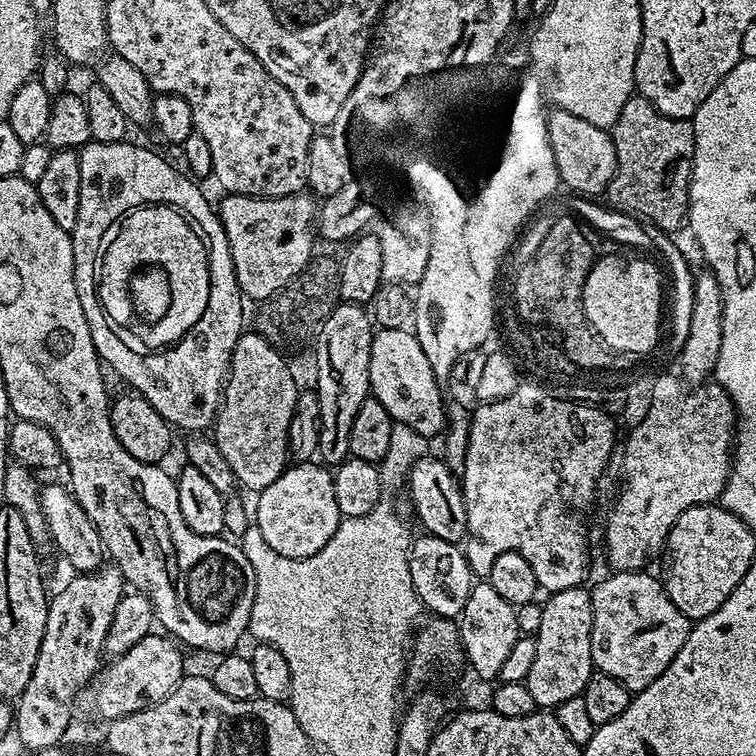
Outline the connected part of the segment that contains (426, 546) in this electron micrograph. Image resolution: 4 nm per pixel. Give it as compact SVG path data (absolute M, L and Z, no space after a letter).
M427 534L415 537L412 542L410 551L408 552L408 561L410 562L410 578L414 584L415 593L418 594L421 605L428 611L432 610L432 614L443 619L455 619L459 617L462 609L465 608L466 598L474 583L472 571L469 564L465 560L463 549L454 543L448 543L445 539Z

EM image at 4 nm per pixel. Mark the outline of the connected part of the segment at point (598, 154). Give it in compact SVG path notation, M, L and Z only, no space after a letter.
M553 107L547 113L550 150L554 150L554 162L560 175L561 185L569 188L572 194L596 198L600 192L607 193L608 184L616 173L616 151L612 133L607 128L593 126L583 118L574 118L566 110Z

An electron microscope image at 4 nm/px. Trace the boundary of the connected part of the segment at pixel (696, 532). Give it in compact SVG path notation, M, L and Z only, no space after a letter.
M701 506L686 510L674 522L672 533L664 542L662 583L670 602L695 622L706 618L742 582L744 572L754 558L753 533L739 523L730 510L722 506Z

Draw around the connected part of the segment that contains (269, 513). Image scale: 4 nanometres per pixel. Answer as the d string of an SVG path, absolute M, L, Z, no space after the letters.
M296 462L285 467L284 473L263 488L255 500L254 526L262 534L266 546L295 560L318 554L318 550L334 538L334 530L338 530L342 519L338 501L334 499L332 472L316 462Z

